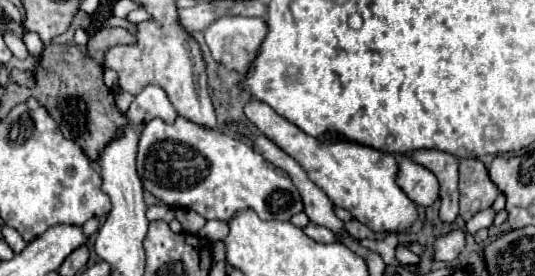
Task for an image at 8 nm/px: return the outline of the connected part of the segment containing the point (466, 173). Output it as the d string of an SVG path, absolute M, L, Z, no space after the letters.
M460 159L460 191L462 191L462 219L468 221L474 213L488 209L500 195L490 181L488 171L480 159Z

